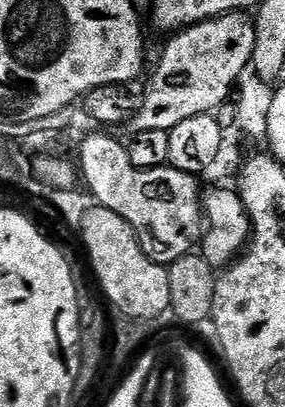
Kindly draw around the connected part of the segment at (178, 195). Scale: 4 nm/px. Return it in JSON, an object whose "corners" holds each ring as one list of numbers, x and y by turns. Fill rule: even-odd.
{"corners":[[98,130,80,141,79,176,97,199,94,201,100,207,115,210,131,226,143,246,143,254,155,263,168,266,190,255,203,232,203,188,197,185,198,177,172,166,139,170,131,166,128,147,103,133]]}

